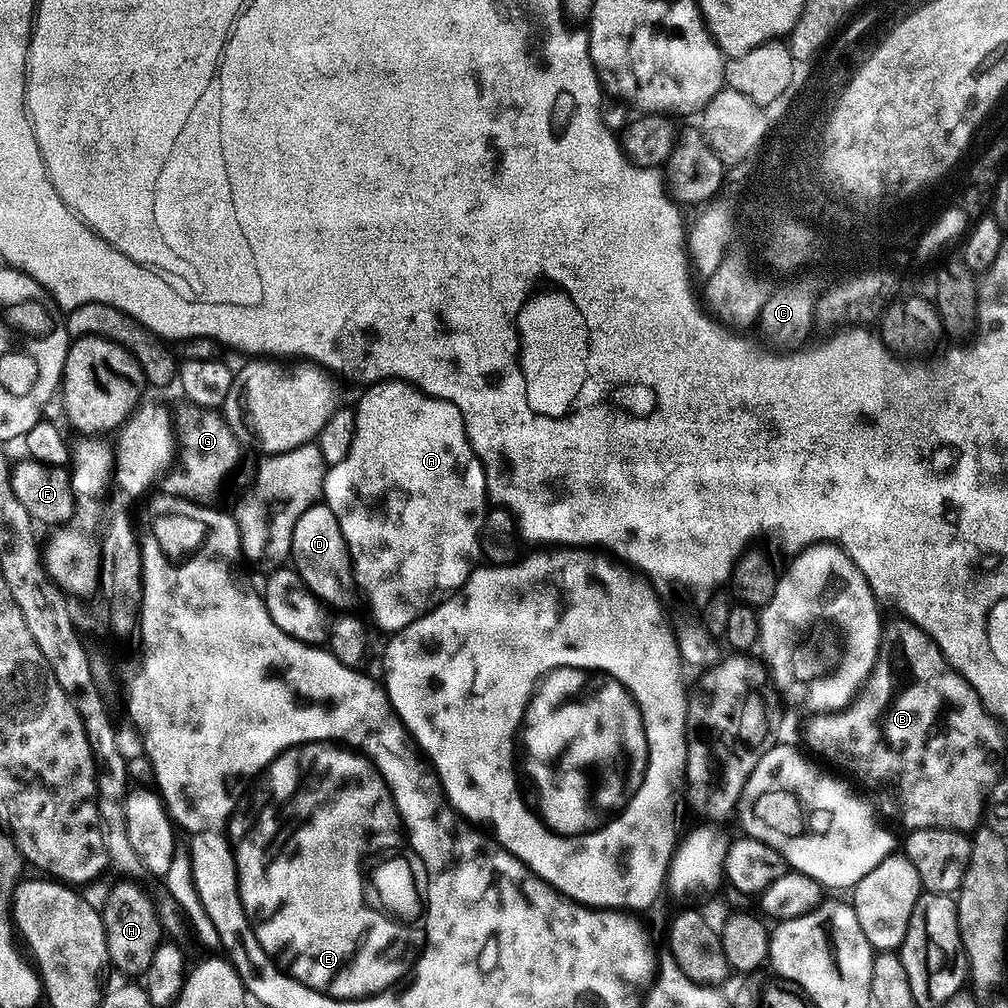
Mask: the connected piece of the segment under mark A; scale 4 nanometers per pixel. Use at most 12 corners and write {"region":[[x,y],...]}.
{"region":[[378,380],[324,473],[384,634],[481,559],[454,402]]}

